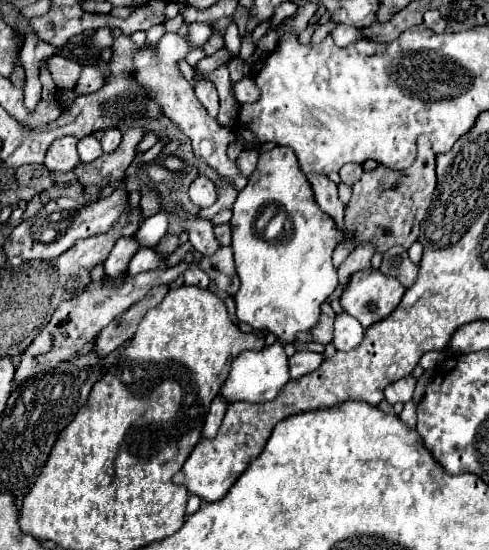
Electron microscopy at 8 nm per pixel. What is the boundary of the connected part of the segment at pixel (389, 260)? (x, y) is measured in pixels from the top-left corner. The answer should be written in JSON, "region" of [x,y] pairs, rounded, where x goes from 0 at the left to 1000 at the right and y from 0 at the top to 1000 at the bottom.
{"region":[[[812,445],[812,449],[800,449],[791,460],[783,460],[783,478],[779,478],[775,493],[816,507],[820,518],[840,522],[849,515],[849,507],[853,507],[857,482],[849,482],[836,471],[832,456],[820,445]]]}

